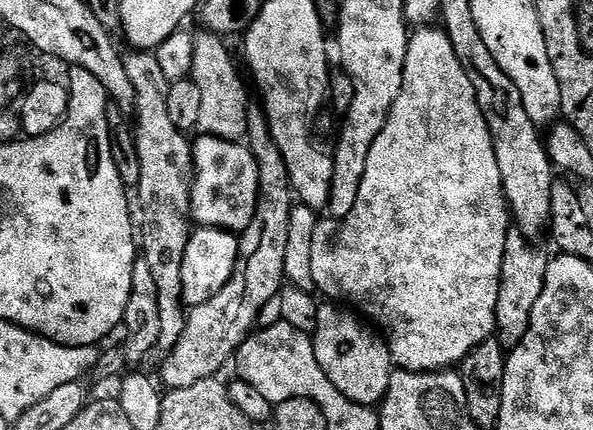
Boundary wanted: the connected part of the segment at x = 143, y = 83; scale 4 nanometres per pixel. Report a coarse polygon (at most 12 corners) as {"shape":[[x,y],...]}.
{"shape":[[155,54],[123,64],[141,181],[133,222],[157,284],[161,333],[187,324],[181,263],[193,232],[192,140],[169,118]]}

